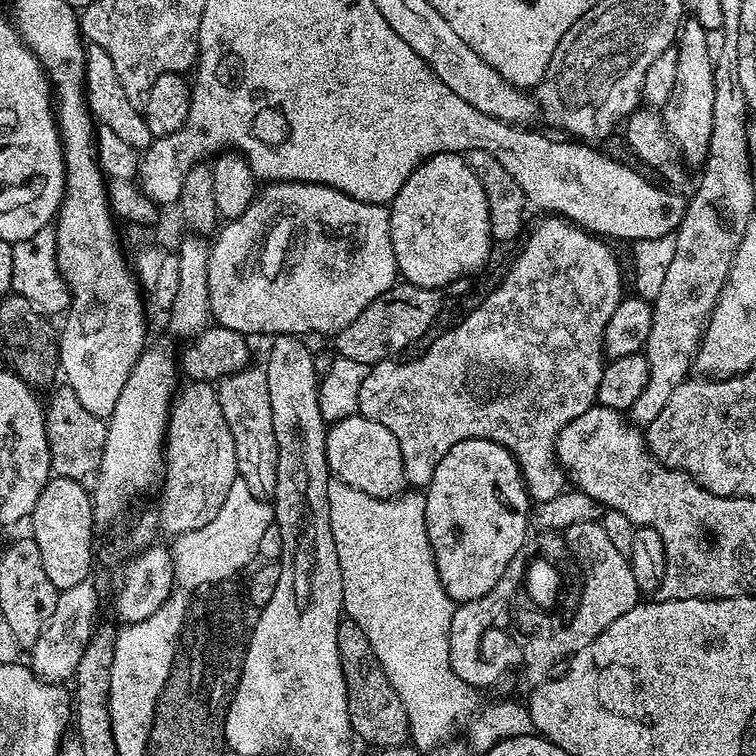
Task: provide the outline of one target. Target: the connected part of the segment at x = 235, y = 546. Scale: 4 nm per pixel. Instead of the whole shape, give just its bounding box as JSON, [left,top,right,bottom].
[170,478,273,586]

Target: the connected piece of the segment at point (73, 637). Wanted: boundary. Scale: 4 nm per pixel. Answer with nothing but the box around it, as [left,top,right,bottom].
[30,579,100,682]

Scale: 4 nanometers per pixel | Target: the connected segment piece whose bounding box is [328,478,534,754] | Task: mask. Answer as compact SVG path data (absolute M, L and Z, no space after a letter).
M332 478L328 481L328 497L330 530L334 534L334 546L338 550L338 566L342 570L343 615L362 626L362 634L366 634L370 641L374 658L382 662L382 670L386 670L386 678L390 678L394 694L402 698L412 747L427 754L432 748L451 741L456 736L455 732L467 724L467 739L480 754L486 754L506 738L533 735L527 703L496 700L493 704L484 704L480 708L481 693L462 682L462 678L458 678L450 666L450 622L454 602L446 594L438 578L430 538L426 534L426 502L423 495L419 491L408 490L395 498L383 500L362 494L362 490L354 490L354 486L346 486L346 482Z

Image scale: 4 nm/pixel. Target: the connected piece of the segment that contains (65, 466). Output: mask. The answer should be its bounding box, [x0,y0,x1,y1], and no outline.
[44,382,107,486]

